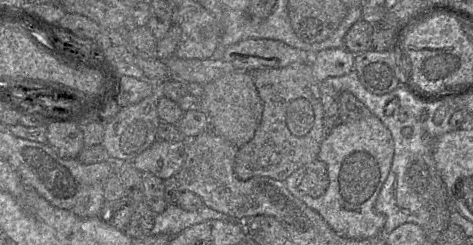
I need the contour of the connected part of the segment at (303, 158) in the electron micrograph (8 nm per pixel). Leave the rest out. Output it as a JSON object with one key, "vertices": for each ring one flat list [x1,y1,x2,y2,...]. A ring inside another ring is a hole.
{"vertices":[[310,62,262,68,251,74,263,104,263,113,254,137,238,149,234,173,240,180,261,176,285,181,294,171,317,160,326,137,320,83,313,75]]}

